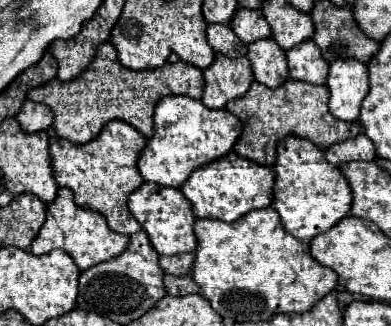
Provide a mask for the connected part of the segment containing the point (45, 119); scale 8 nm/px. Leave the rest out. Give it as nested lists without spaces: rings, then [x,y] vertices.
[[[26,101],[20,109],[20,113],[16,115],[16,119],[20,121],[20,127],[24,133],[36,133],[36,131],[44,131],[52,125],[54,113],[50,107],[42,105],[42,103]]]

